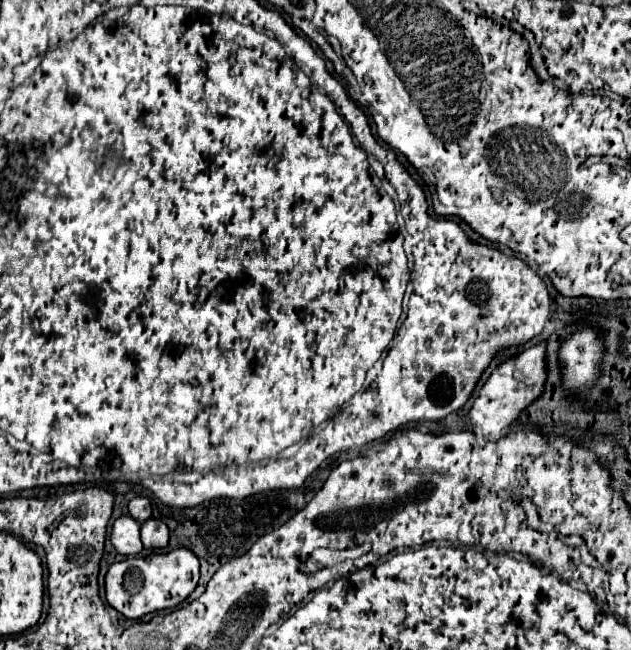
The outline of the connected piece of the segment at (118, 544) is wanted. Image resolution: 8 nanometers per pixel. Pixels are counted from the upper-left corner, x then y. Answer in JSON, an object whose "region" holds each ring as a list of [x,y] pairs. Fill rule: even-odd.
{"region":[[[121,516],[113,522],[111,528],[111,542],[121,556],[137,556],[143,550],[141,538],[139,538],[139,522],[133,522],[129,516]]]}

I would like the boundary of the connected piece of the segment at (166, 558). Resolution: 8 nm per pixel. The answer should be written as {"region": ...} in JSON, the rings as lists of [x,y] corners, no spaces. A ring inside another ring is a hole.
{"region":[[[177,548],[167,554],[153,552],[145,558],[137,556],[115,562],[105,576],[107,602],[125,618],[131,620],[137,620],[157,610],[175,608],[197,588],[197,582],[199,582],[199,560],[187,548]]]}

